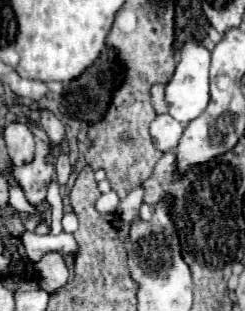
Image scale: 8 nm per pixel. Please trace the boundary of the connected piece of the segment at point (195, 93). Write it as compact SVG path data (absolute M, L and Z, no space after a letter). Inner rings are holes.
M193 39L183 45L173 79L169 81L165 89L165 101L169 105L169 115L177 119L181 125L187 125L195 117L199 117L209 103L209 65L211 65L211 57L203 45L195 43Z

